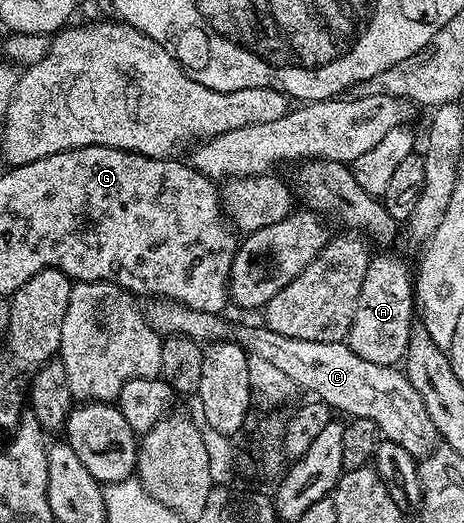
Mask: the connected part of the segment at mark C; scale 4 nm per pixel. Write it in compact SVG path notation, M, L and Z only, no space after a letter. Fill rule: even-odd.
M157 297L152 303L153 308L148 308L147 318L158 335L186 335L202 345L217 343L221 339L237 343L249 356L254 355L283 369L283 373L287 373L300 390L302 387L305 391L314 391L317 394L314 396L334 412L346 411L346 416L375 421L388 442L403 445L403 449L414 457L430 455L438 446L435 423L404 370L365 361L345 341L299 341L297 337L283 337L283 333L275 333L264 325L252 327L249 323L232 323L225 319L224 314L203 313L185 303L176 303L174 299Z

